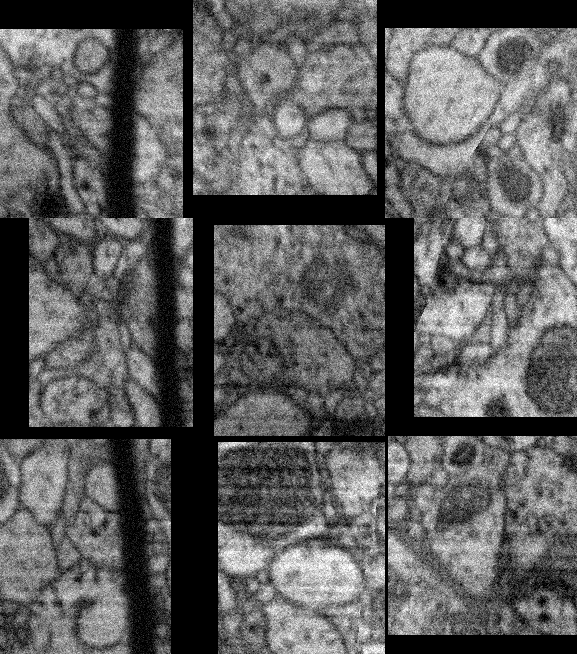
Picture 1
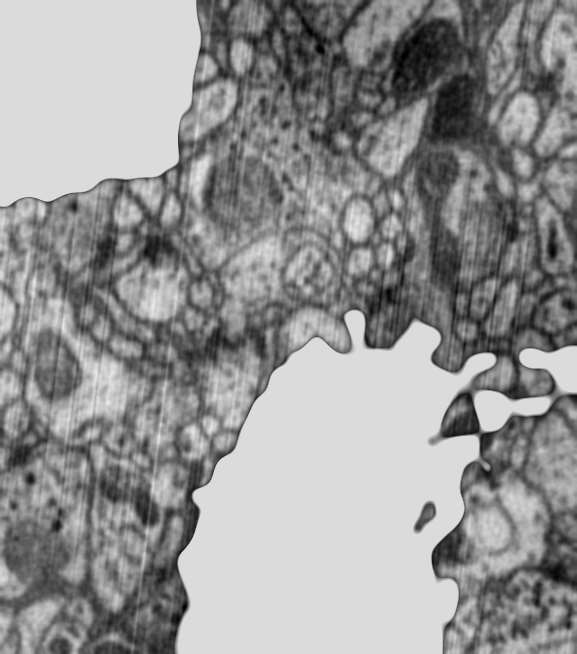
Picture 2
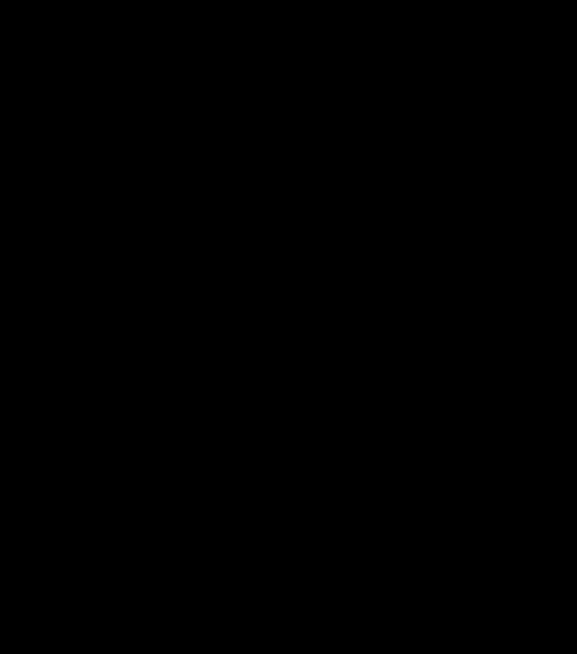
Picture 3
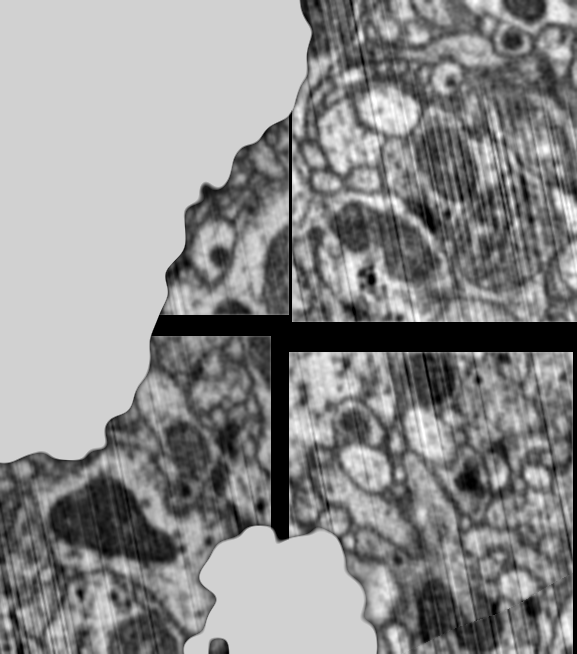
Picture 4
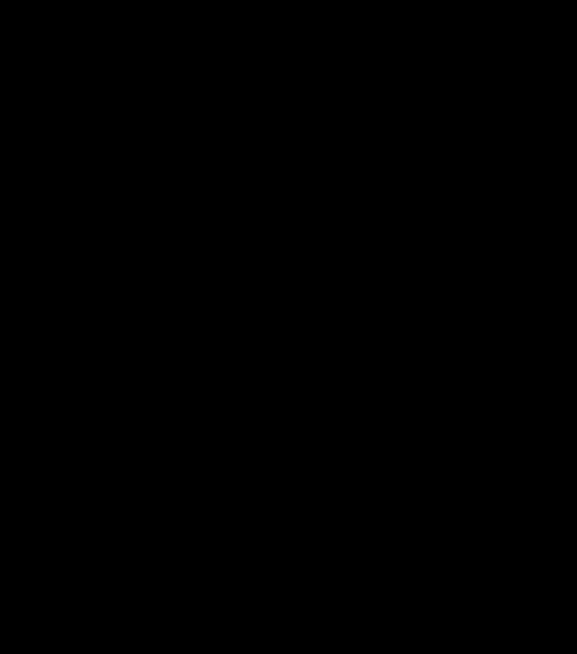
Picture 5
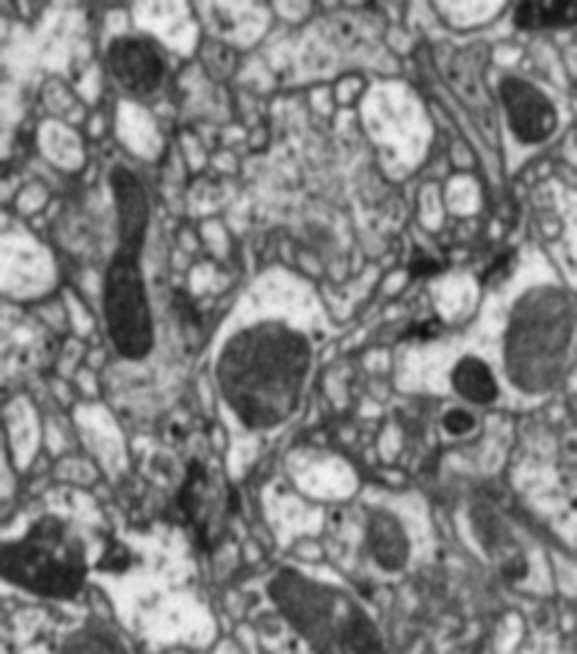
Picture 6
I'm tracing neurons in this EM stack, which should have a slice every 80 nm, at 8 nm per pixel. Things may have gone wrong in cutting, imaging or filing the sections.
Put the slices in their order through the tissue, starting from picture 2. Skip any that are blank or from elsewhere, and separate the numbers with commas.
2, 1, 6, 4

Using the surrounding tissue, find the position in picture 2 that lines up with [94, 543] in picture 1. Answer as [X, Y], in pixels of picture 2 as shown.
[498, 447]

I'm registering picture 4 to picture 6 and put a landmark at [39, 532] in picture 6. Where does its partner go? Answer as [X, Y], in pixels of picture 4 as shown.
[98, 490]

